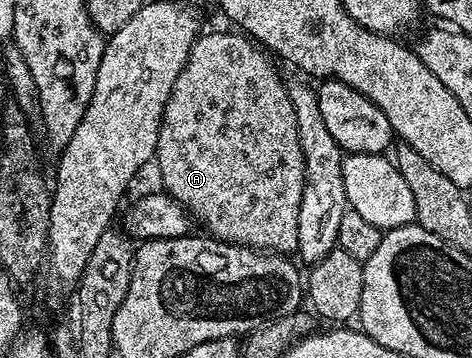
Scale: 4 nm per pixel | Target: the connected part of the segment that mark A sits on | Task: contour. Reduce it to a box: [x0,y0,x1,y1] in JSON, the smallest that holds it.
[154,31,304,255]

